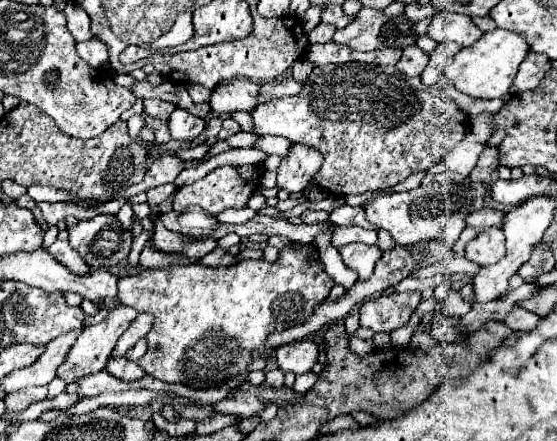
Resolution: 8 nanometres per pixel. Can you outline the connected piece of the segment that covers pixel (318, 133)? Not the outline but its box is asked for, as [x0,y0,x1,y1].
[251,62,469,196]

